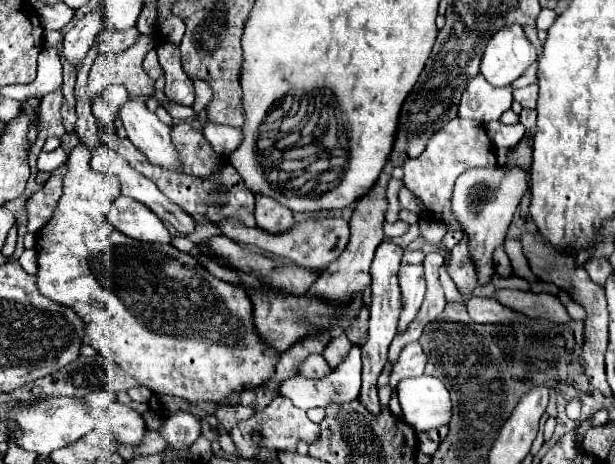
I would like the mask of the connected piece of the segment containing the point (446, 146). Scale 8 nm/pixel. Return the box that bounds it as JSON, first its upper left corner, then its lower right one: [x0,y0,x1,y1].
[405,118,495,230]

